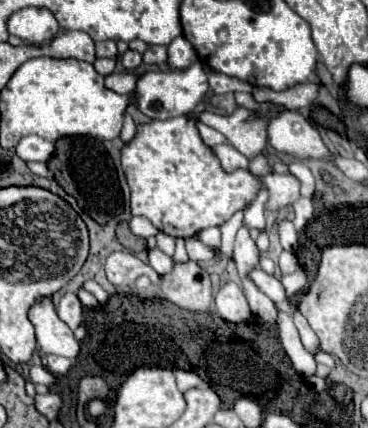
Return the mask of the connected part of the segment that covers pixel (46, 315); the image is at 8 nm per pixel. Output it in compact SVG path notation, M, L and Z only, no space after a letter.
M51 298L39 300L31 306L31 322L37 332L37 344L47 354L57 354L65 358L77 358L81 352L79 340L73 336L71 328L59 320Z

